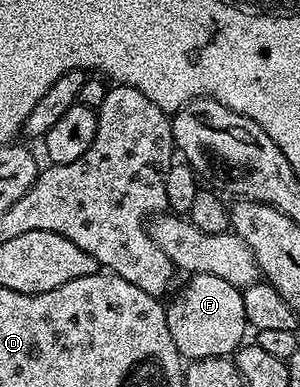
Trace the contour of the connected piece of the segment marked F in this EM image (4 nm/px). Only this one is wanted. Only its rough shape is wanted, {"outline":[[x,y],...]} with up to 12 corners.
{"outline":[[191,274],[167,302],[189,362],[235,354],[250,326],[242,292]]}

